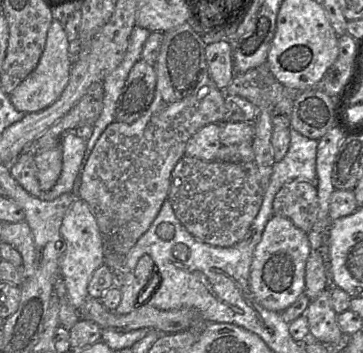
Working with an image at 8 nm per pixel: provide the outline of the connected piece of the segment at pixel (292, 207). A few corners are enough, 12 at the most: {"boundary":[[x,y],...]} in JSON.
{"boundary":[[316,182],[284,184],[274,214],[307,234],[316,222]]}

